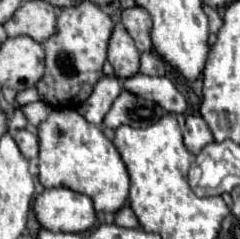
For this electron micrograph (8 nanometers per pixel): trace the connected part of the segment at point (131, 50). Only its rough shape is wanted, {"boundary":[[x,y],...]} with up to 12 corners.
{"boundary":[[112,31],[108,61],[118,79],[140,71],[140,53],[128,31]]}

